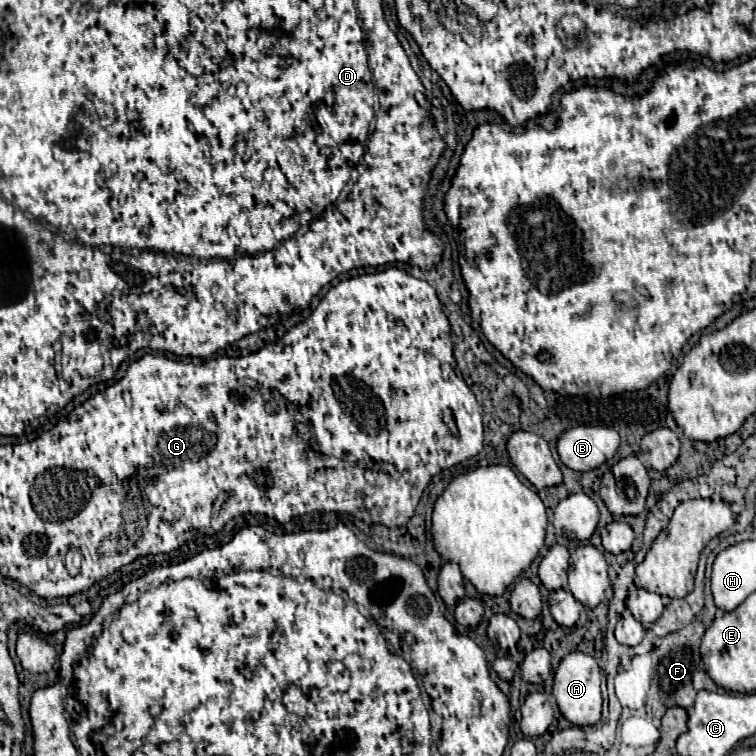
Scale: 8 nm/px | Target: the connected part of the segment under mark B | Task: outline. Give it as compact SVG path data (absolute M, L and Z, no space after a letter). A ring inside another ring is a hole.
M574 426L556 444L560 460L576 470L588 472L610 460L620 444L618 432L606 426Z

